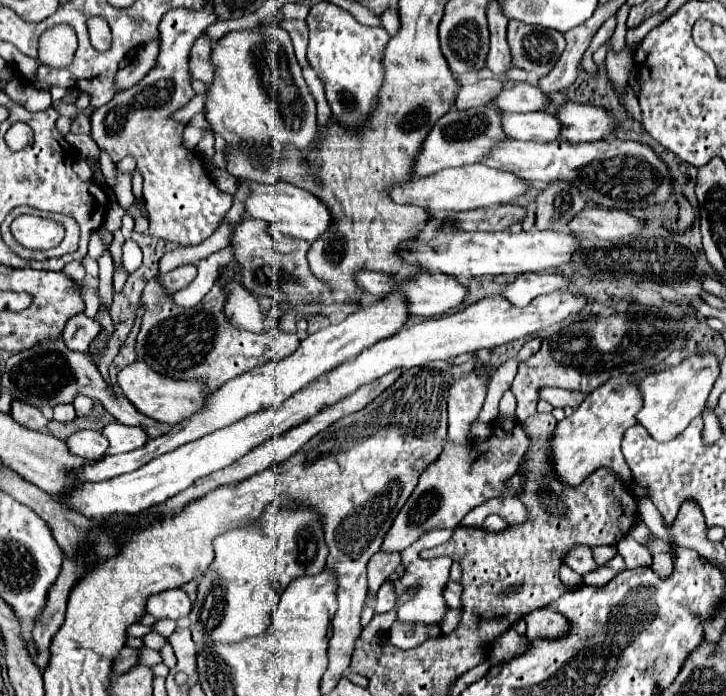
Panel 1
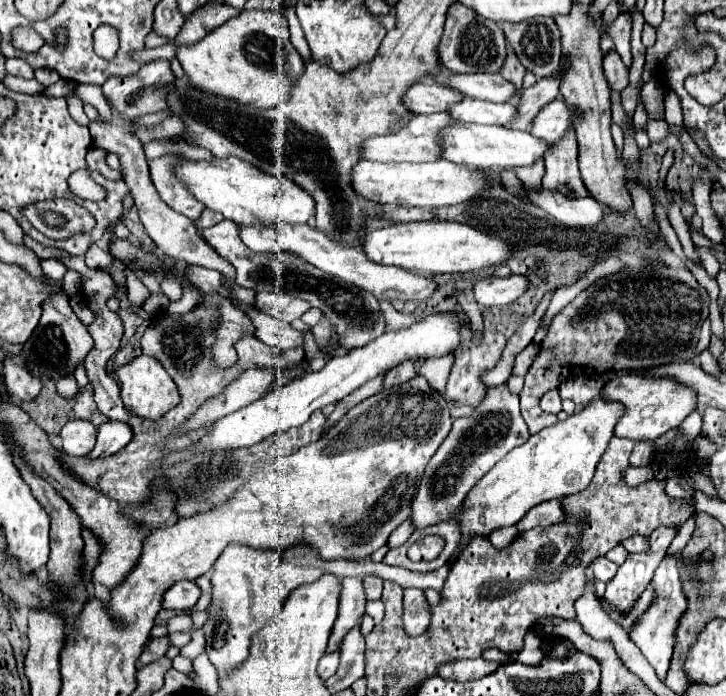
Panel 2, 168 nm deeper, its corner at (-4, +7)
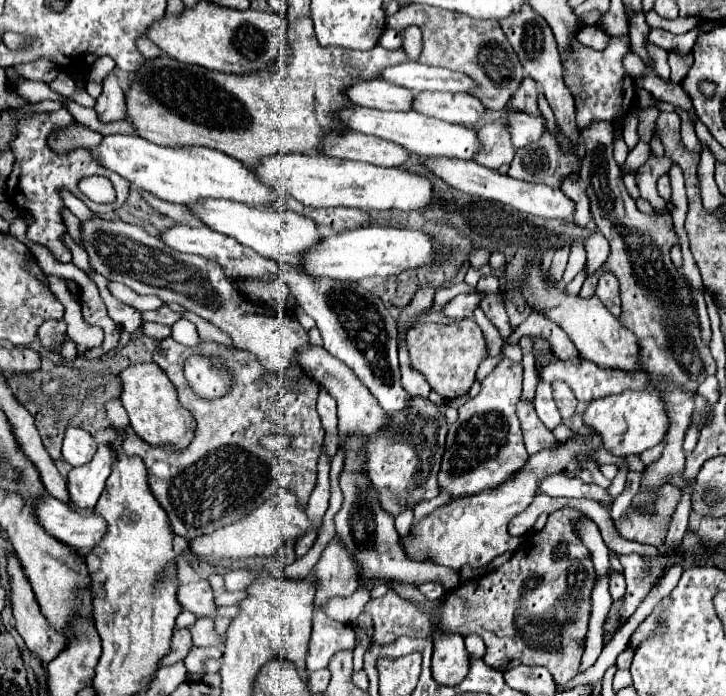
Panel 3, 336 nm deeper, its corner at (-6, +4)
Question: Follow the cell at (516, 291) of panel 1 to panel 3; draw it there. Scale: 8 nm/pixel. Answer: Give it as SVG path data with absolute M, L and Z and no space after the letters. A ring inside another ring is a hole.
M474 291L474 293L468 293L468 295L458 295L444 307L444 315L450 317L450 319L456 319L456 321L466 319L474 313L474 309L480 307L484 295L486 293L482 293L482 291Z

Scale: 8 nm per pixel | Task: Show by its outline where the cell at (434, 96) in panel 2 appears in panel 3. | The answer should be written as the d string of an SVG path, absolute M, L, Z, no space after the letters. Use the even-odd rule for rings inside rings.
M382 79L362 81L354 89L348 89L346 93L350 101L356 105L374 107L382 111L412 111L416 99L410 89Z

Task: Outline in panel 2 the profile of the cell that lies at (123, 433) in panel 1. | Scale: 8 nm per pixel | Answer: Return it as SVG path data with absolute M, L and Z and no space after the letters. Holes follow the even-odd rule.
M106 422L96 428L96 446L88 458L106 458L120 452L128 440L132 440L132 430L124 422Z

